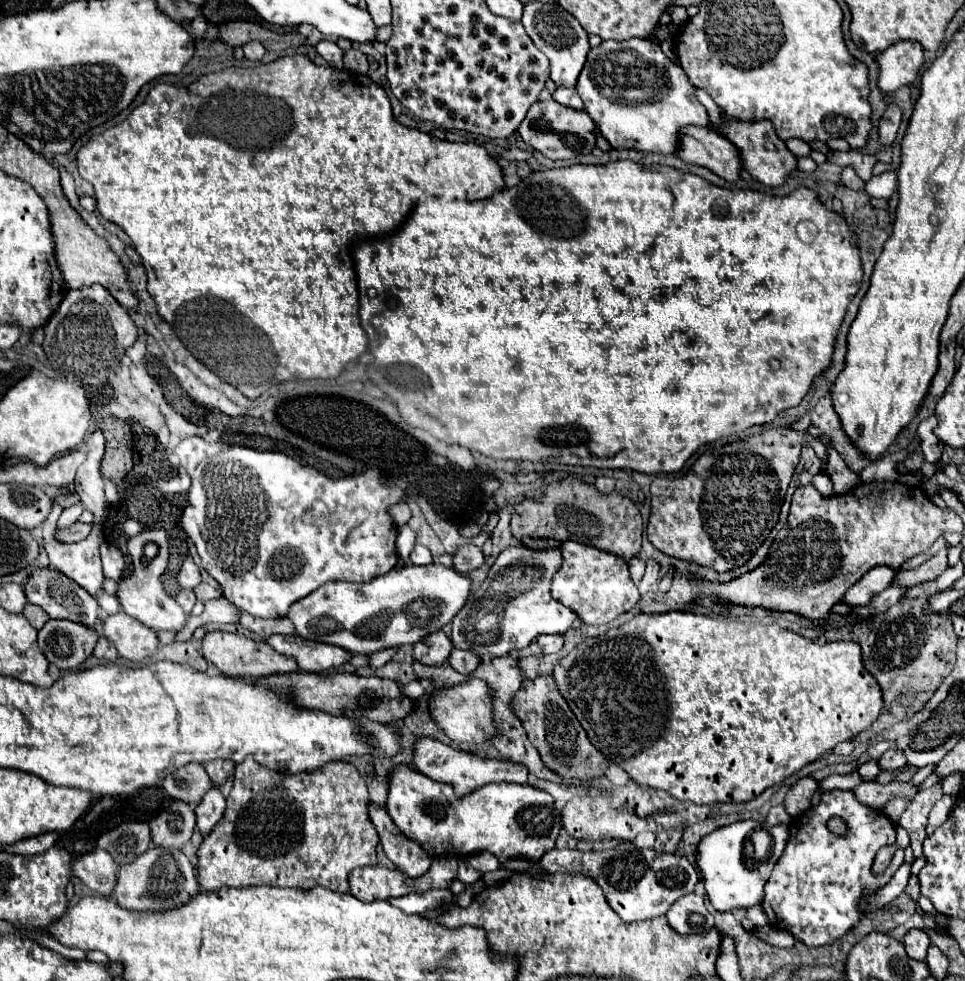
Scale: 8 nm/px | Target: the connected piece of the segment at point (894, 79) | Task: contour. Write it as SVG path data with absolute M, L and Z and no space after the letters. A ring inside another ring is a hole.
M902 40L876 55L880 73L878 89L882 93L896 91L902 85L916 81L920 67L924 65L922 45L913 40Z

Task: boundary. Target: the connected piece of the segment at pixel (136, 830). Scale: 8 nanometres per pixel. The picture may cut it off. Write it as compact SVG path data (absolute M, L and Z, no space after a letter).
M124 823L106 831L98 847L108 851L118 865L128 865L150 847L150 827L148 823Z

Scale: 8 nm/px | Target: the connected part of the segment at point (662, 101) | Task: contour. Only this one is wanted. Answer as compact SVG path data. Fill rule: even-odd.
M648 39L602 41L598 47L592 47L576 83L576 91L584 101L586 113L592 117L602 137L614 149L636 149L636 151L646 151L646 153L650 151L650 153L668 153L668 155L676 153L680 127L688 127L688 125L708 127L710 125L706 109L694 97L694 89L696 87L688 81L682 67L674 65L662 53L660 45Z

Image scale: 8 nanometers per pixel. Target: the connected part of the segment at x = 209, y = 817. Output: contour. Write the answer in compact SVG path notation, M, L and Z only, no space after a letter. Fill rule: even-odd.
M218 787L210 789L204 795L202 803L196 807L196 817L198 817L196 827L202 833L202 837L206 837L214 829L214 825L224 817L224 809L226 809L226 801L224 801L220 789Z

